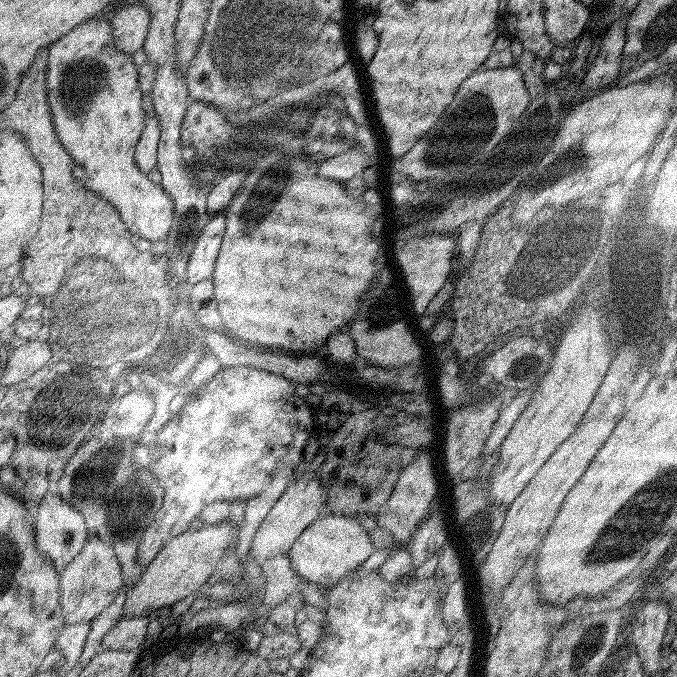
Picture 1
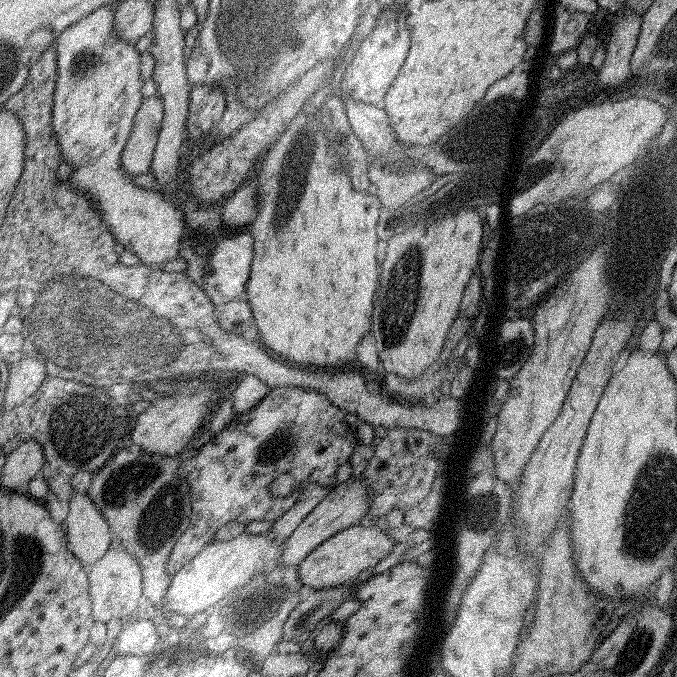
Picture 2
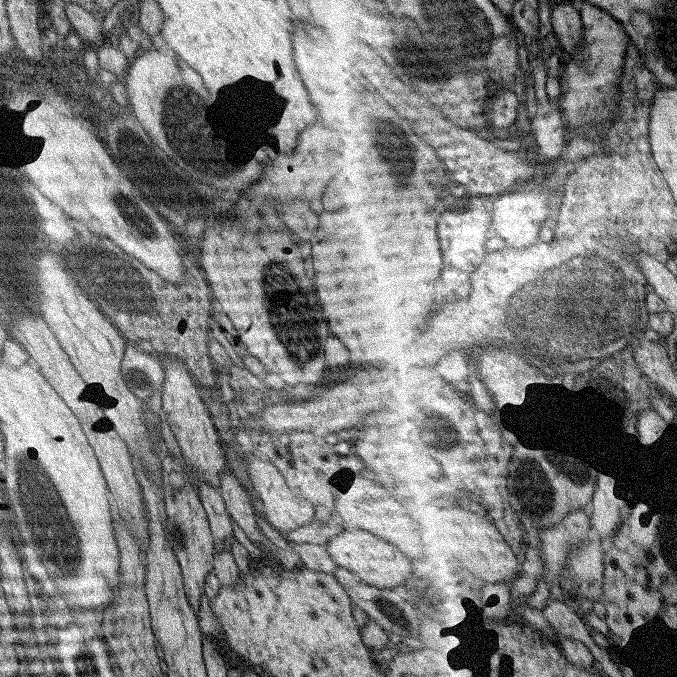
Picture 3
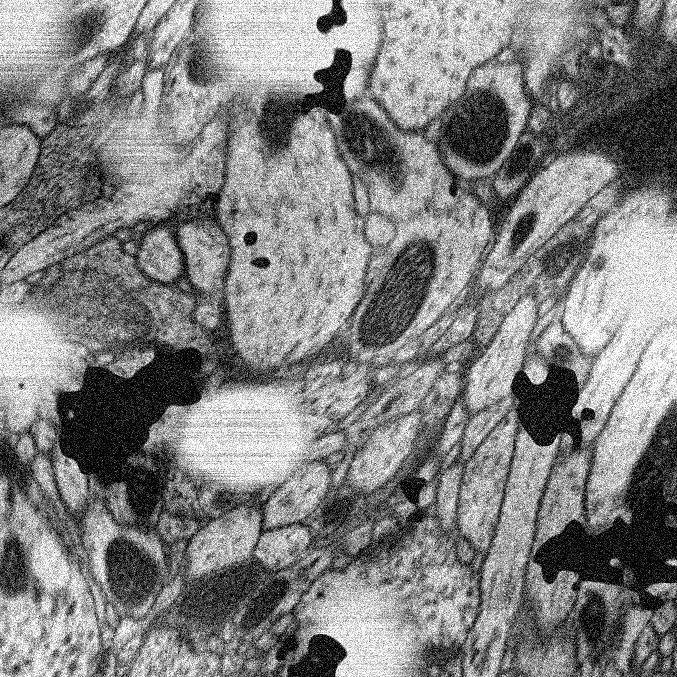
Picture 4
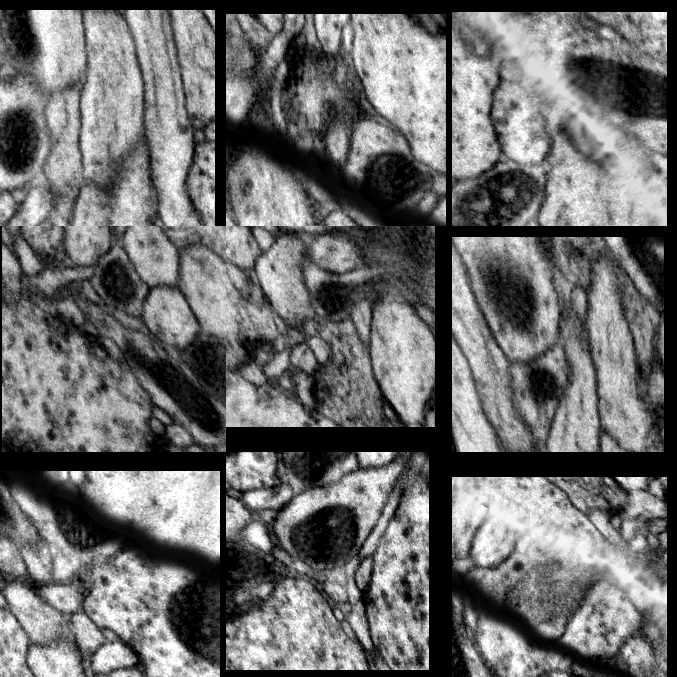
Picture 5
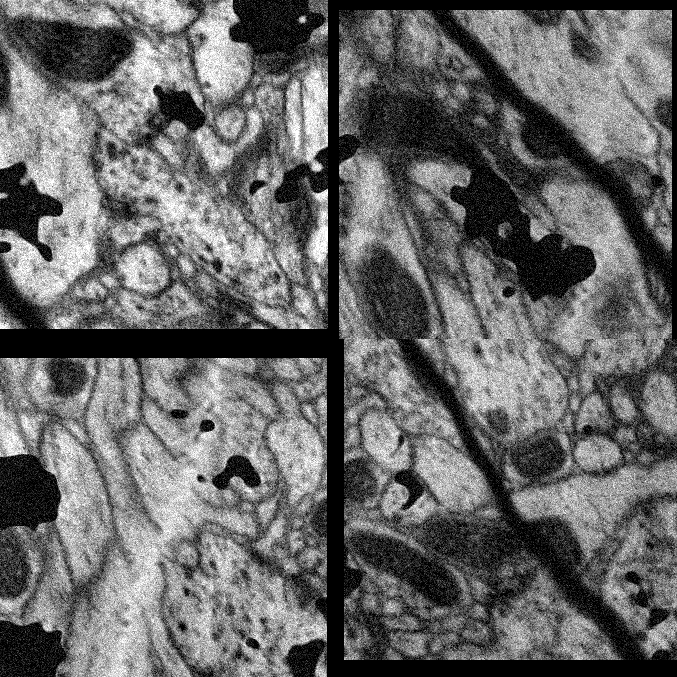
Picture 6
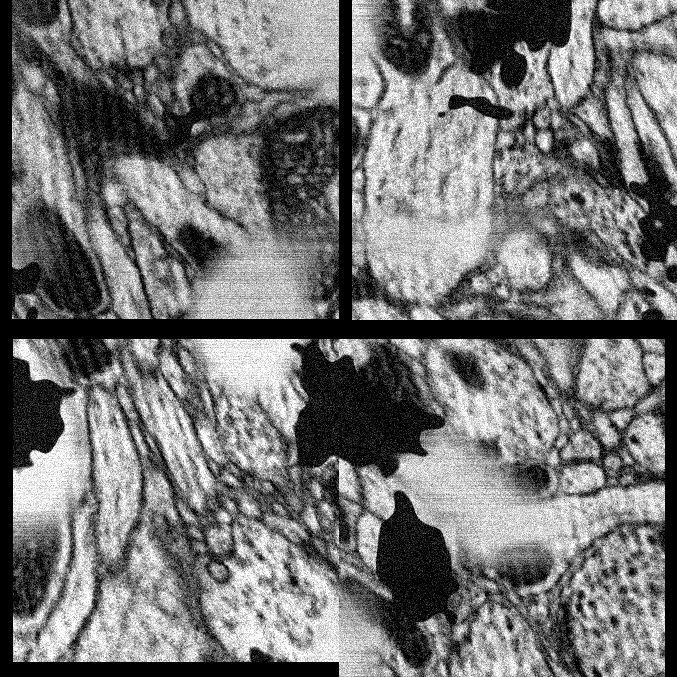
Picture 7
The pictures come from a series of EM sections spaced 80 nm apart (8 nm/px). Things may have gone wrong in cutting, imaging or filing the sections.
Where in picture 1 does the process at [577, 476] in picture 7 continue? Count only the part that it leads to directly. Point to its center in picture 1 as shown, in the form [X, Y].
[59, 529]

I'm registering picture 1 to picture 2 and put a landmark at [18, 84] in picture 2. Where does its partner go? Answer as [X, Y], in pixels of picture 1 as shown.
[17, 98]

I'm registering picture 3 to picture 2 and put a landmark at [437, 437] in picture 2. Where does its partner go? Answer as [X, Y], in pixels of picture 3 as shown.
[278, 442]

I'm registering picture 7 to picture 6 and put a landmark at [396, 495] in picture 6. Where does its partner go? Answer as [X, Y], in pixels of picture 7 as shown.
[366, 536]

